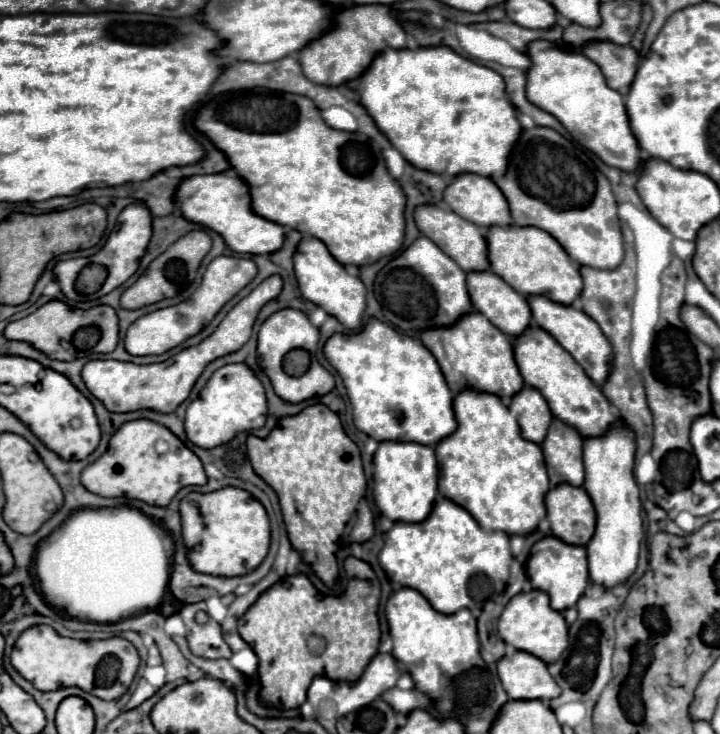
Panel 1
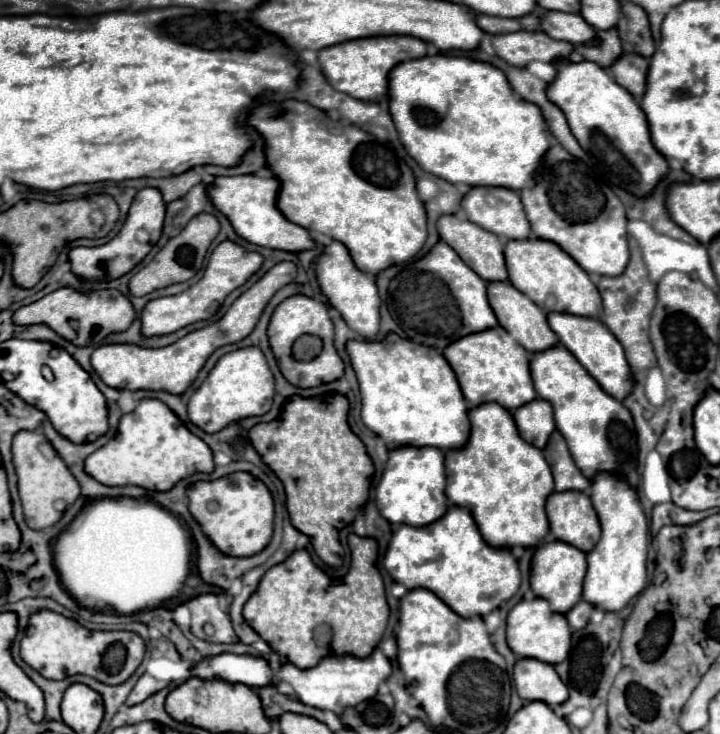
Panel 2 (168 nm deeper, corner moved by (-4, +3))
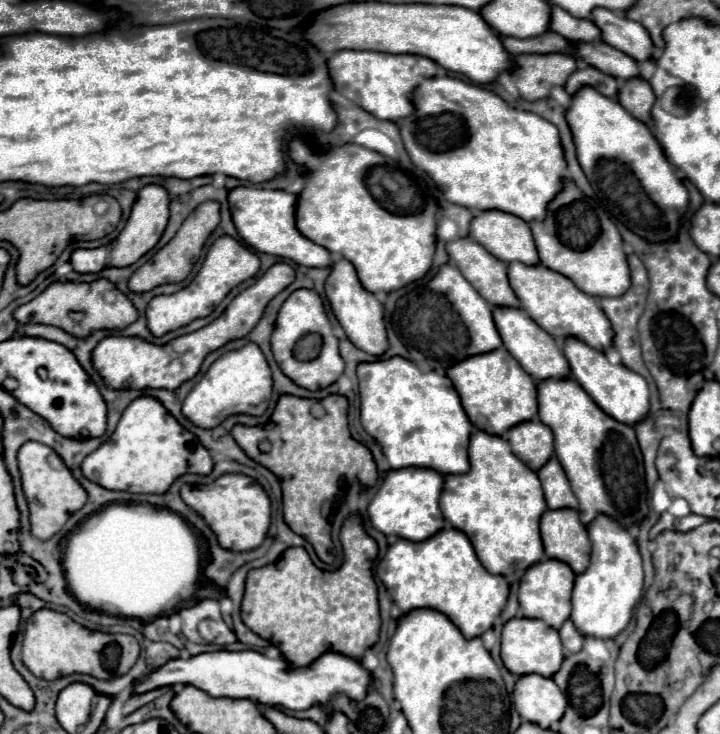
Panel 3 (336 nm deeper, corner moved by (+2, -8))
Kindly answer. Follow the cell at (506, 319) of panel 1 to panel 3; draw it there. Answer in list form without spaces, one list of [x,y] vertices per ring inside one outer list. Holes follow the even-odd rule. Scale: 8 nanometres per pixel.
[[[494,306],[492,310],[494,322],[498,328],[498,334],[506,346],[506,350],[520,362],[520,366],[536,380],[546,380],[546,378],[564,378],[570,374],[568,360],[564,358],[562,350],[558,348],[556,340],[548,336],[522,308],[510,308],[510,306]]]

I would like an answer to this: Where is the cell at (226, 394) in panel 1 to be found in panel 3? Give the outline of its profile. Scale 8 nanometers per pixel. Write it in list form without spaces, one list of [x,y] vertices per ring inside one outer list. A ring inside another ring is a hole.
[[[248,342],[240,350],[226,352],[208,368],[204,378],[186,396],[182,404],[182,414],[194,426],[212,430],[218,424],[222,424],[228,416],[234,416],[234,414],[262,416],[264,410],[268,408],[270,394],[272,394],[272,376],[270,376],[268,362],[260,352],[260,348]]]

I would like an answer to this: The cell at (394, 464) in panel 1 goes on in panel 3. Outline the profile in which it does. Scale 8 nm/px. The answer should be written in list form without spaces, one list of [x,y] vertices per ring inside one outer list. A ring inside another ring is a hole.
[[[400,468],[386,472],[382,486],[368,506],[370,522],[386,536],[398,536],[406,540],[426,540],[444,528],[444,516],[438,506],[444,478],[432,468]]]

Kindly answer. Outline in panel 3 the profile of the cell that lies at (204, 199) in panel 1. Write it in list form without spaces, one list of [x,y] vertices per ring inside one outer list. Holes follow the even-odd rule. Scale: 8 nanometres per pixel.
[[[238,186],[228,192],[228,206],[232,212],[234,226],[240,234],[240,238],[254,250],[292,260],[296,264],[302,264],[306,268],[324,268],[330,266],[330,252],[312,240],[304,238],[296,230],[294,220],[294,208],[296,208],[296,196],[288,194],[284,190],[270,190],[270,188],[250,188],[250,186]]]

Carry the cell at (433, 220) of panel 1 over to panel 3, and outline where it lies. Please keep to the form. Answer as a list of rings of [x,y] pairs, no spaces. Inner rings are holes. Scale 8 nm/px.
[[[470,236],[448,242],[446,252],[450,256],[450,262],[458,266],[462,276],[476,288],[476,292],[486,302],[490,302],[492,306],[518,306],[518,300],[516,300],[516,296],[514,296],[514,292],[512,292],[512,288],[508,284],[508,278],[506,278],[506,268],[508,268],[506,262],[496,260],[496,256],[492,256],[484,246],[476,244]]]

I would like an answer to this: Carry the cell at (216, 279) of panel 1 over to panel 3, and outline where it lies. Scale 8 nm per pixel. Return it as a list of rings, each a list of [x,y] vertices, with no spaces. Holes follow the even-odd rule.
[[[220,236],[210,246],[202,268],[200,268],[198,276],[192,280],[190,286],[186,286],[184,290],[180,290],[176,294],[156,296],[156,298],[150,300],[150,304],[146,308],[148,330],[158,338],[158,336],[164,336],[166,332],[172,332],[172,330],[178,330],[178,328],[190,324],[196,318],[208,316],[226,298],[226,294],[232,288],[236,288],[244,280],[252,278],[258,272],[258,268],[260,268],[260,260],[258,260],[258,256],[254,252],[250,252],[246,246],[242,246],[234,238]]]

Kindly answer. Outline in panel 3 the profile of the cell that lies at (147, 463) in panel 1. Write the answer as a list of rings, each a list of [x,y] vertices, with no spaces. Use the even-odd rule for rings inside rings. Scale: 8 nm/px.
[[[150,396],[136,398],[122,414],[114,434],[82,464],[84,476],[108,490],[136,494],[164,494],[184,474],[206,476],[212,472],[212,458],[194,434],[182,428],[168,410]]]

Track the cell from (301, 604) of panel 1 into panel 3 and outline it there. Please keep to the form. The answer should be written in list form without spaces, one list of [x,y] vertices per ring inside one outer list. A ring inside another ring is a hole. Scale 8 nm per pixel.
[[[350,516],[344,522],[342,546],[344,564],[336,572],[318,570],[304,548],[288,548],[276,564],[248,572],[242,622],[254,634],[274,644],[288,664],[296,664],[296,668],[312,664],[324,650],[360,658],[378,642],[378,588],[372,576],[378,546],[364,532],[358,516]]]

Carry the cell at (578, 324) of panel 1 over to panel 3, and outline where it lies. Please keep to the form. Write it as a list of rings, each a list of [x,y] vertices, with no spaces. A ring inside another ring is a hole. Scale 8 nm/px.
[[[574,336],[564,338],[562,352],[570,364],[570,374],[574,376],[574,380],[592,396],[592,400],[596,400],[596,404],[600,404],[600,408],[604,408],[604,412],[608,412],[608,416],[624,424],[636,424],[648,414],[650,392],[646,380],[640,374],[624,366],[612,366],[606,360],[604,352],[588,346],[586,342]]]

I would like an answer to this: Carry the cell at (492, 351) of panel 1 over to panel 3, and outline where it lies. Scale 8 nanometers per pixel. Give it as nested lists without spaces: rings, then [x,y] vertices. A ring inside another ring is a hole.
[[[504,346],[454,364],[448,368],[448,378],[454,382],[454,388],[462,400],[462,408],[468,414],[472,426],[478,430],[502,436],[512,426],[532,420],[538,412],[536,382],[520,368],[518,360],[512,364],[512,356]]]

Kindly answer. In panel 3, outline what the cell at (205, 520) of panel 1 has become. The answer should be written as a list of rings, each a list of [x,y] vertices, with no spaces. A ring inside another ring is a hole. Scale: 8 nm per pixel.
[[[224,474],[212,484],[202,484],[202,486],[186,484],[182,486],[180,494],[182,500],[194,512],[198,512],[212,528],[220,548],[230,552],[250,552],[264,542],[270,526],[270,500],[256,480],[244,474]]]

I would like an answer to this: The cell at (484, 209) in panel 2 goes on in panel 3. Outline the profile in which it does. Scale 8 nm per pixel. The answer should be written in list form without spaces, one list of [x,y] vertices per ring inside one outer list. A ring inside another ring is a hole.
[[[484,210],[472,218],[470,236],[502,262],[538,264],[530,226],[514,214]]]

